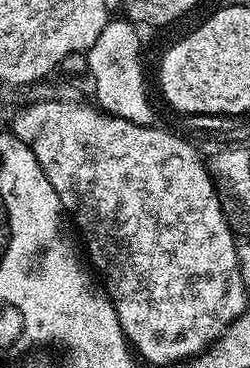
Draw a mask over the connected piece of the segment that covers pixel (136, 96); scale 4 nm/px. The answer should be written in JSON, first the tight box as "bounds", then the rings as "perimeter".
{"bounds":[86,19,153,125],"perimeter":[[[110,19],[105,24],[86,52],[89,78],[93,80],[97,98],[95,102],[106,115],[121,117],[137,125],[150,125],[153,110],[143,86],[143,68],[138,56],[141,52],[141,42],[136,32],[138,29],[128,19],[117,19]]]}

